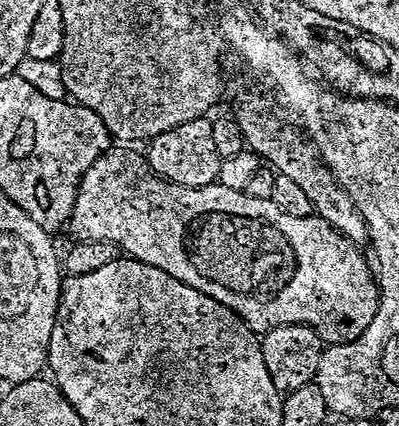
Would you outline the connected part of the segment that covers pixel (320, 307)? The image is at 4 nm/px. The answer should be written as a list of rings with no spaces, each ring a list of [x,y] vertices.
[[[108,151],[102,157],[96,157],[84,168],[79,185],[79,193],[76,195],[76,203],[72,209],[69,222],[69,230],[75,236],[76,242],[107,242],[115,249],[122,251],[130,260],[149,263],[153,267],[161,267],[165,275],[173,275],[181,283],[217,299],[229,311],[233,311],[239,316],[256,335],[262,335],[270,331],[285,327],[286,325],[307,325],[315,330],[320,341],[327,345],[347,345],[351,341],[362,338],[364,331],[373,323],[373,319],[379,310],[379,283],[372,266],[363,259],[360,249],[354,242],[342,237],[332,225],[328,225],[325,219],[317,215],[306,217],[305,219],[293,219],[293,215],[285,215],[285,211],[277,211],[277,207],[271,200],[253,199],[248,197],[244,190],[233,190],[226,185],[214,184],[200,189],[187,189],[185,186],[174,185],[169,181],[164,181],[152,171],[146,160],[135,153],[115,153]]]

